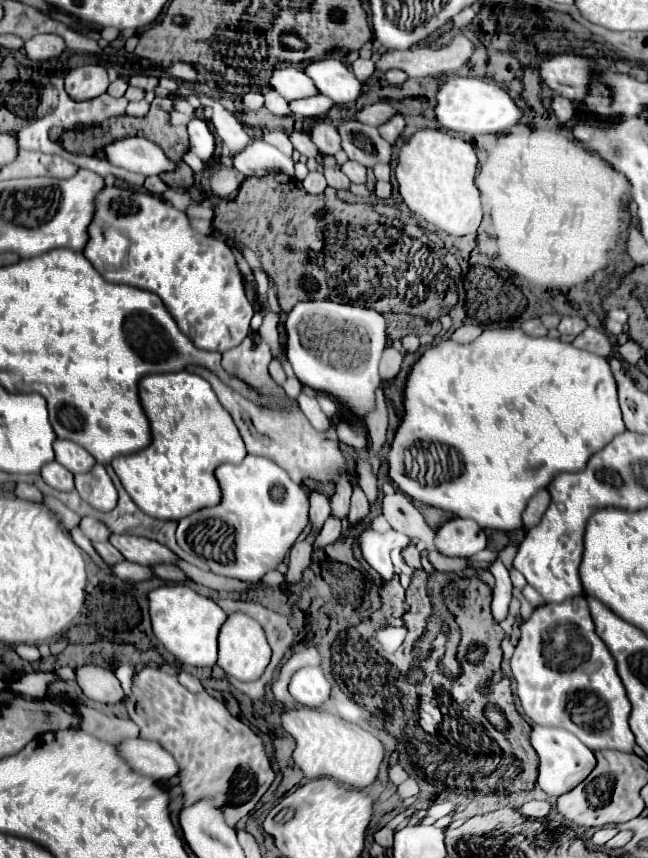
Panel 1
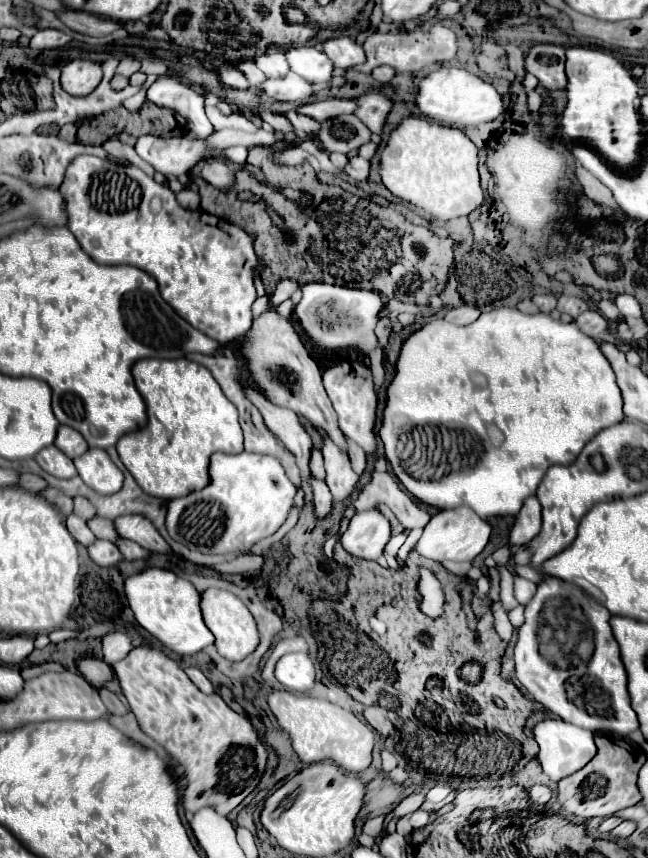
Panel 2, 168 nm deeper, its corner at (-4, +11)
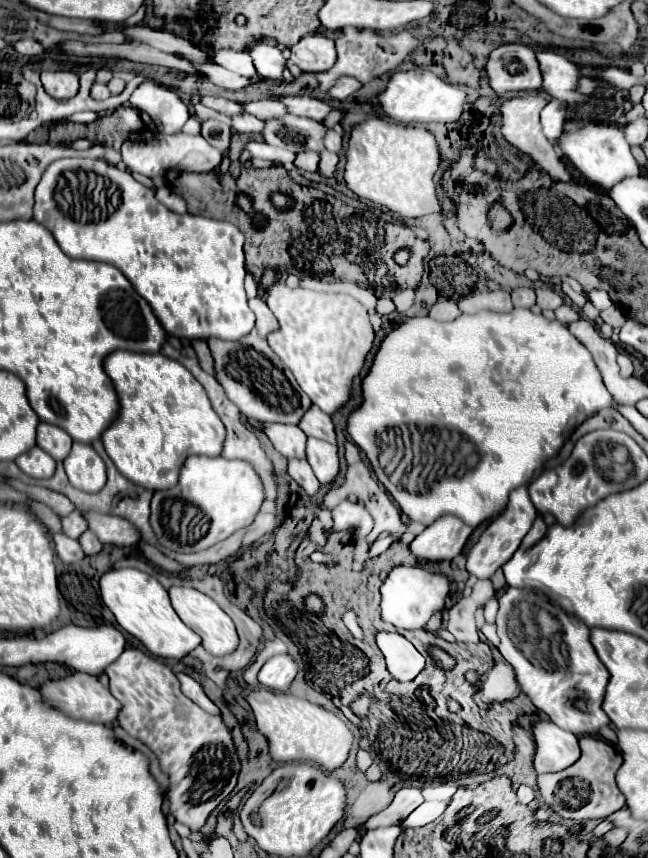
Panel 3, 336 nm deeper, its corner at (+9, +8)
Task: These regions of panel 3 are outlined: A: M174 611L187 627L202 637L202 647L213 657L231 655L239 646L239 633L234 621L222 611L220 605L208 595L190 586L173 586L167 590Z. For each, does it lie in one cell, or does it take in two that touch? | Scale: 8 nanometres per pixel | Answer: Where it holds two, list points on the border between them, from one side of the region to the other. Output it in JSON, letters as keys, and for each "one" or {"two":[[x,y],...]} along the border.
{"A":"one"}

